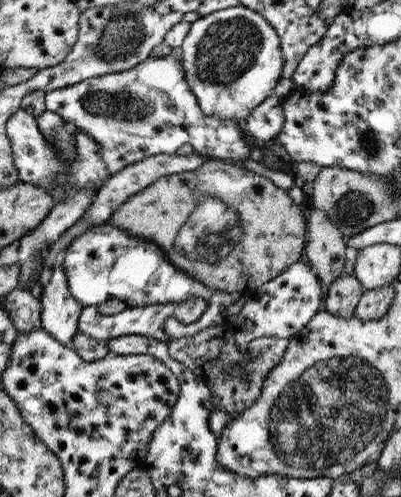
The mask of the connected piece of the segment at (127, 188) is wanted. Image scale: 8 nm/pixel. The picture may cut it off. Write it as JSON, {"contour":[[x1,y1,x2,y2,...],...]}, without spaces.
{"contour":[[159,154,149,156,139,160,138,162,125,166,122,170,111,174,107,181,99,188,91,206,86,211,86,224,98,226,105,224,107,218,117,209,118,205,126,202,126,199,138,191,144,190,158,178,164,175,179,174,182,172,190,172,200,168,205,163,206,159,200,154,190,154,189,156,174,154]]}

